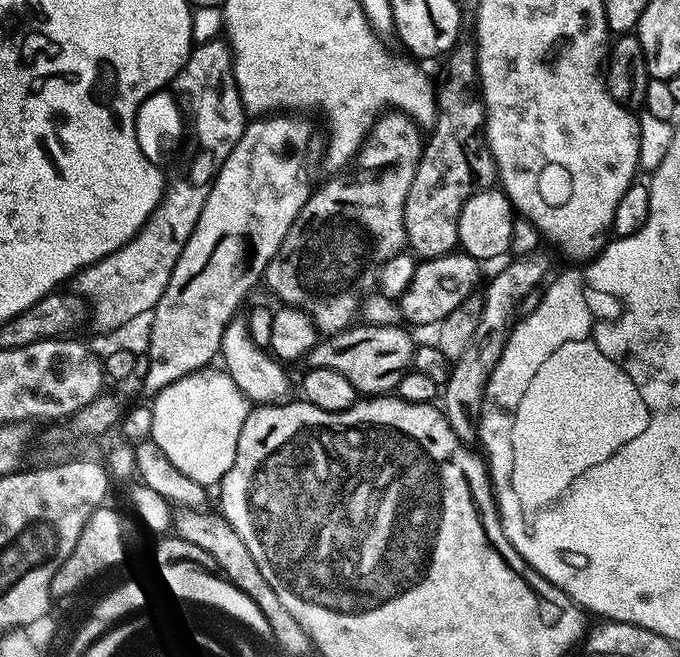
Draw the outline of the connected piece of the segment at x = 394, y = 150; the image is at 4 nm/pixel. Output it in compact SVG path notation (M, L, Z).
M392 112L381 115L373 125L368 139L365 141L364 147L358 154L358 164L360 160L360 169L358 169L353 176L348 176L345 180L332 180L329 184L322 185L317 192L315 189L315 191L309 195L306 206L302 206L298 218L290 226L286 238L278 250L278 254L274 254L274 258L268 264L266 284L268 280L269 286L272 287L273 294L280 299L279 303L284 306L302 308L308 311L308 313L312 315L313 320L316 321L317 329L319 329L321 333L336 333L349 327L349 325L357 319L360 310L360 301L377 287L380 279L380 268L386 262L390 262L390 258L394 258L394 254L405 251L408 238L406 230L404 229L406 194L410 194L410 186L414 182L416 167L420 165L420 153L422 151L422 136L420 140L420 134L418 131L420 130L417 128L415 121L408 119L403 113Z

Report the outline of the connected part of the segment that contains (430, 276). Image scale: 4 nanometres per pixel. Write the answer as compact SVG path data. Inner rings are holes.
M453 250L445 256L435 256L433 260L421 259L414 270L414 278L410 278L410 286L406 286L406 290L399 298L398 307L401 317L405 321L408 319L412 324L438 325L452 310L458 309L473 295L475 291L473 289L480 280L480 268L482 268L481 261L473 256L467 256L463 250Z

